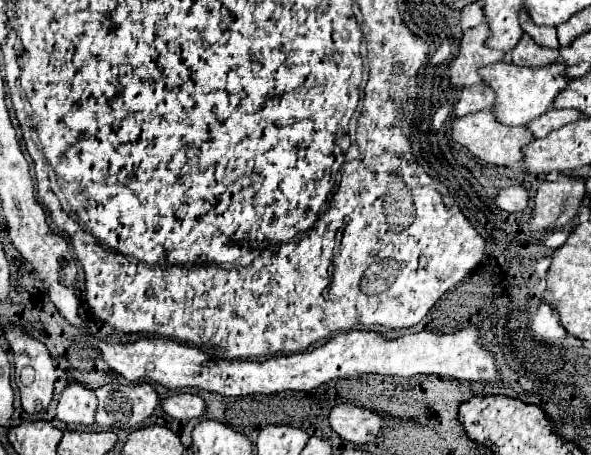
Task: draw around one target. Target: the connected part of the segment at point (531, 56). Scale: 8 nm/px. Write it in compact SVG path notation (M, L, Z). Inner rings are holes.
M523 35L511 51L511 61L515 65L525 65L525 67L543 67L555 63L557 59L559 59L557 49L539 47L529 35Z

